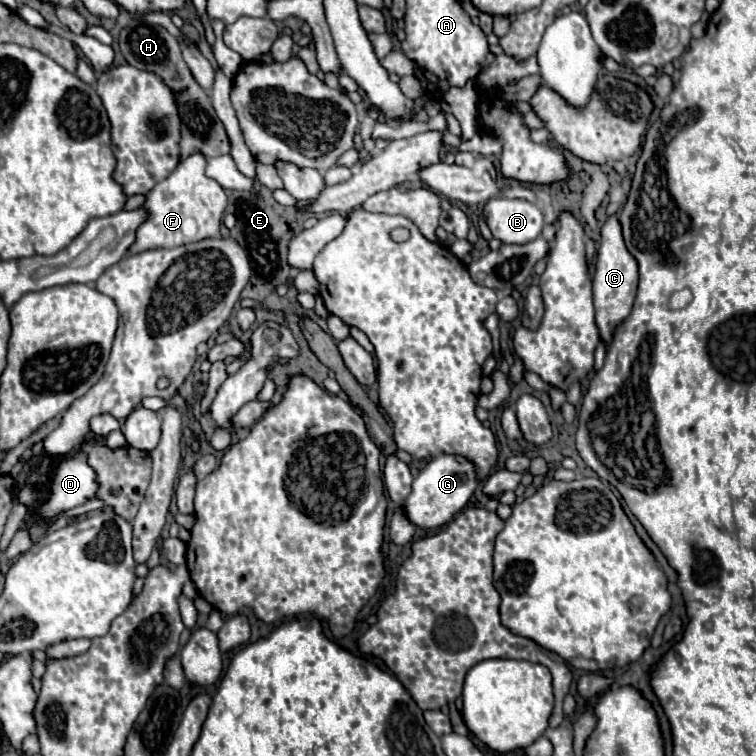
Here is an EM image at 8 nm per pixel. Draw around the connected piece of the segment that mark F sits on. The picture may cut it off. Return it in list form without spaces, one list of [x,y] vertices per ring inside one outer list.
[[[194,153],[186,161],[180,161],[172,175],[168,175],[148,193],[144,205],[150,209],[150,221],[140,225],[138,241],[134,243],[134,249],[130,249],[130,255],[150,247],[178,247],[220,235],[226,209],[226,193],[214,179],[204,175],[204,169],[204,155]]]

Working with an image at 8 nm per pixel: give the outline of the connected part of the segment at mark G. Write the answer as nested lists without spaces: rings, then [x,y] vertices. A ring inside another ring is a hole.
[[[436,457],[434,461],[428,461],[426,467],[420,471],[420,475],[412,483],[412,493],[404,499],[402,511],[408,517],[408,521],[424,531],[438,529],[454,519],[458,511],[470,501],[474,495],[476,473],[474,465],[470,465],[464,457]]]

